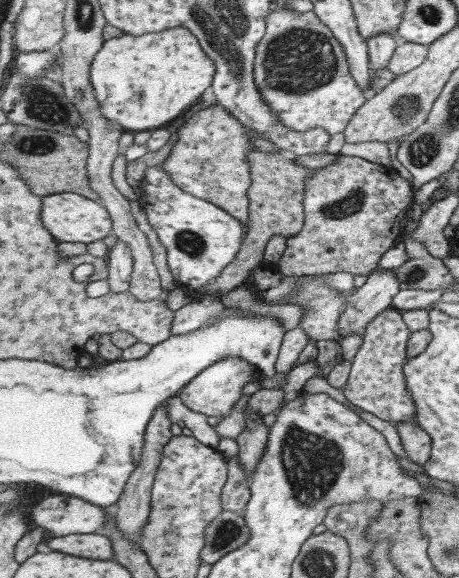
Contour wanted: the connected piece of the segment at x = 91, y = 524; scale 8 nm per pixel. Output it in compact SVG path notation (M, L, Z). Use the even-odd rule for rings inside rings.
M55 493L33 505L28 519L33 521L36 527L54 531L50 535L64 537L74 533L98 534L108 521L108 516L100 506L84 498Z

